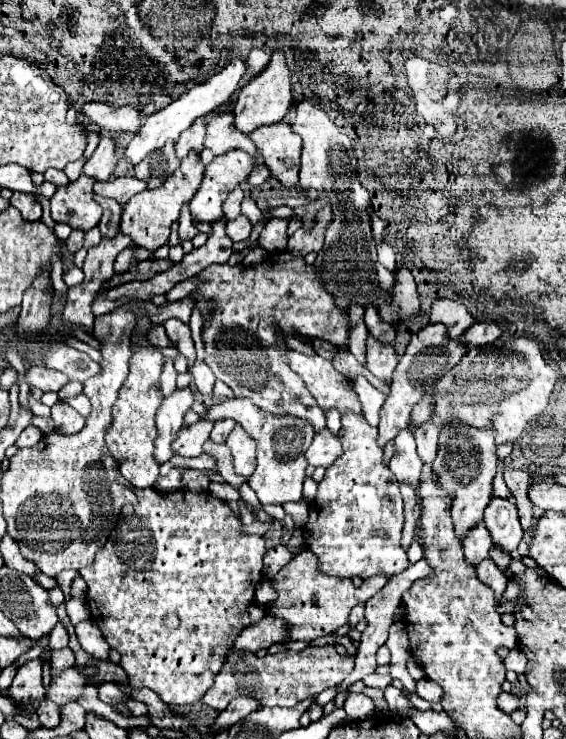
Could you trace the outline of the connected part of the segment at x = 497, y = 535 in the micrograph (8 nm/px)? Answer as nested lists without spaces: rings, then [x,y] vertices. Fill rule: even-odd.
[[[492,497],[486,511],[484,523],[494,539],[494,545],[502,551],[516,551],[518,543],[522,541],[522,527],[518,521],[518,509],[514,499]]]

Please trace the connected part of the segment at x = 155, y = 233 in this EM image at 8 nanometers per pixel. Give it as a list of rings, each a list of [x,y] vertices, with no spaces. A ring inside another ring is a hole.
[[[188,153],[188,157],[182,159],[180,167],[164,181],[162,187],[142,191],[142,193],[134,195],[134,197],[124,205],[120,231],[122,231],[124,235],[132,237],[132,241],[134,241],[138,247],[144,247],[144,249],[148,249],[148,251],[154,251],[154,249],[166,245],[166,243],[168,243],[168,235],[170,235],[170,225],[178,219],[180,207],[182,207],[184,203],[190,203],[190,199],[194,197],[194,191],[198,191],[198,187],[200,187],[200,183],[202,183],[202,175],[204,175],[204,163],[202,163],[200,155]]]

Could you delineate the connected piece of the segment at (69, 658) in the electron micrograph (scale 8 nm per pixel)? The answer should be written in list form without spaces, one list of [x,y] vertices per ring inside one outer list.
[[[64,647],[62,651],[52,651],[52,663],[50,667],[54,671],[64,671],[68,667],[74,667],[74,653],[70,647]]]

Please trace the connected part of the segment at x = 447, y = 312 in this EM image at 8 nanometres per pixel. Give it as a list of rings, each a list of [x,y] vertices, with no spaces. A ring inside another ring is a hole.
[[[436,299],[432,303],[430,323],[444,323],[448,327],[448,335],[452,339],[460,337],[470,325],[476,323],[476,319],[468,313],[468,309],[452,299]]]

